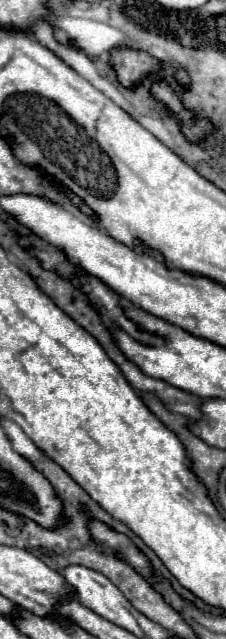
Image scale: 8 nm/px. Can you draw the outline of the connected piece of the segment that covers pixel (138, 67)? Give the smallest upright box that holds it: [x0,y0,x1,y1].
[112,48,158,88]

